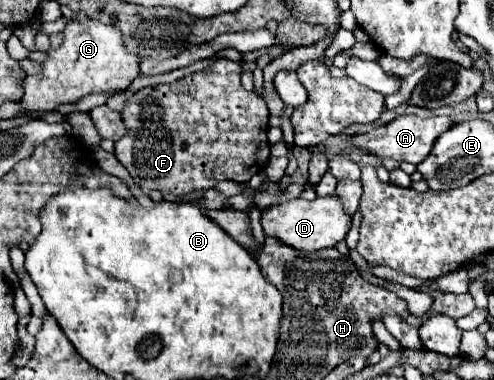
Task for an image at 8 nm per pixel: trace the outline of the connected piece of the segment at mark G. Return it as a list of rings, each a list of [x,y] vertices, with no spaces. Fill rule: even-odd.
[[[97,19],[69,21],[65,27],[65,39],[43,63],[43,73],[29,75],[23,81],[25,95],[21,99],[23,113],[53,113],[59,105],[77,103],[91,93],[123,91],[139,75],[139,57],[129,53],[121,41],[121,31],[113,25],[105,25]]]

